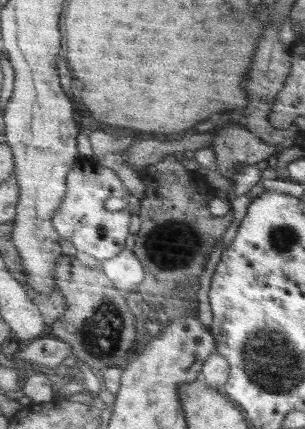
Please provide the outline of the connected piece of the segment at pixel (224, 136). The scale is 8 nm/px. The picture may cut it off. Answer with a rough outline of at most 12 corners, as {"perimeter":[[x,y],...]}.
{"perimeter":[[227,122],[212,141],[217,173],[263,166],[279,149]]}

